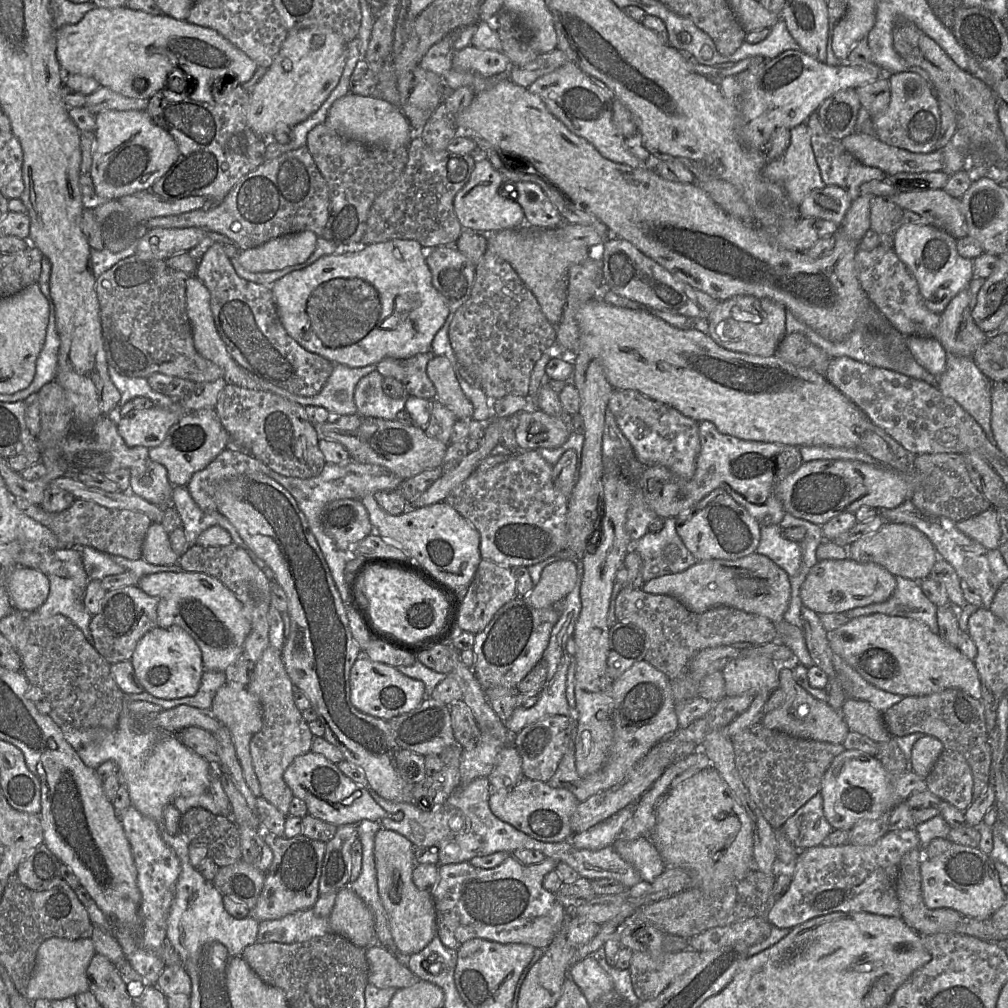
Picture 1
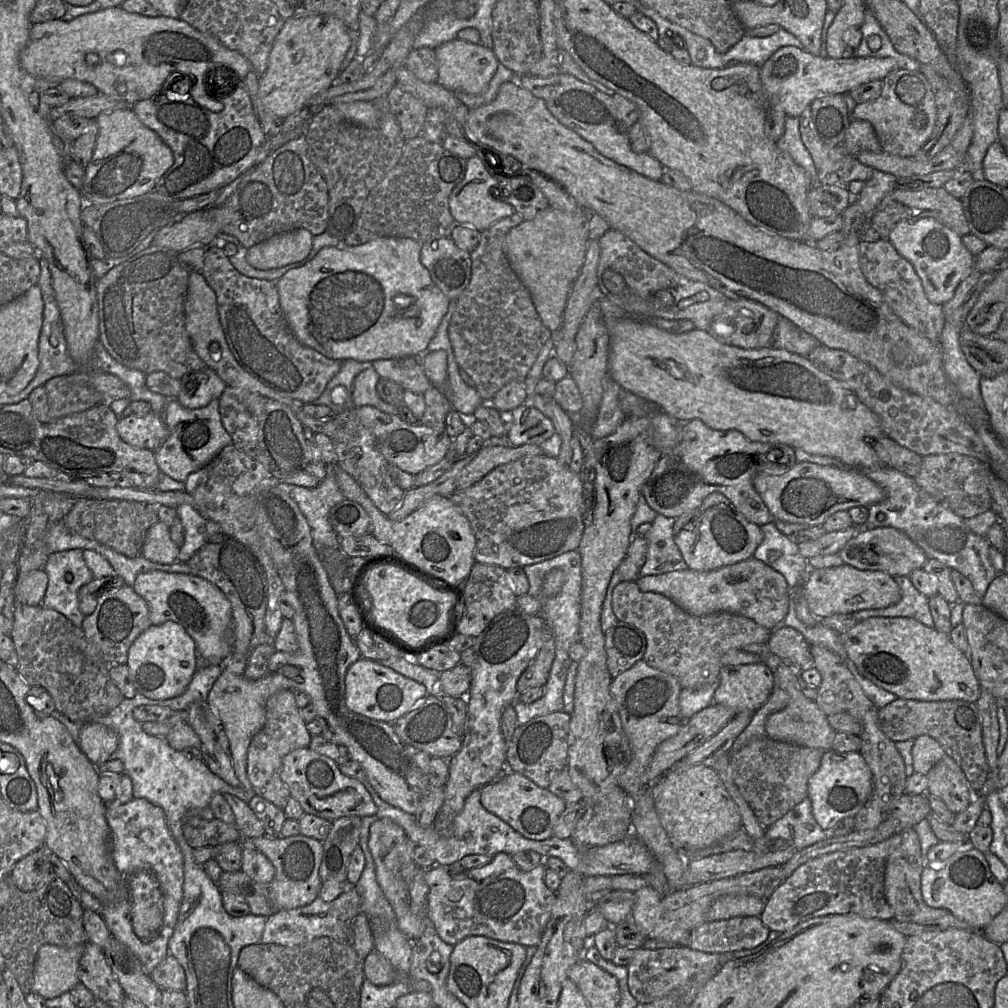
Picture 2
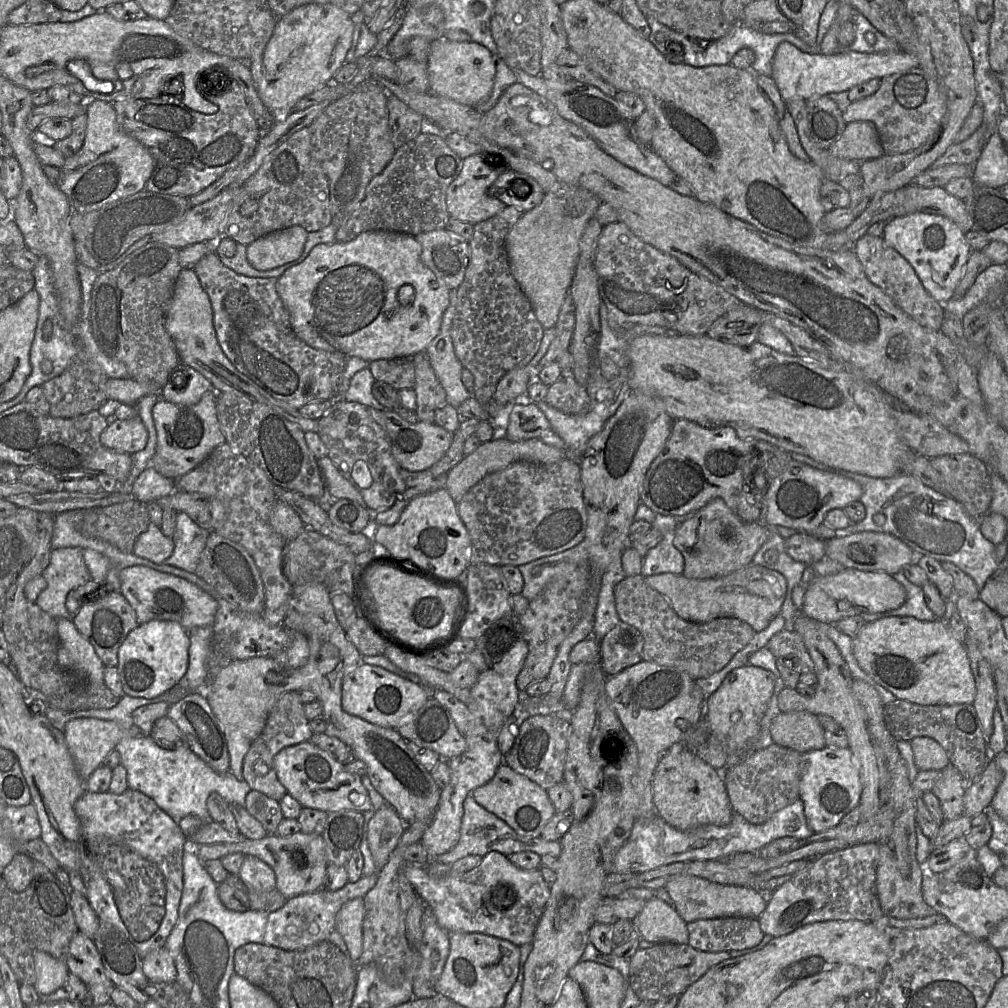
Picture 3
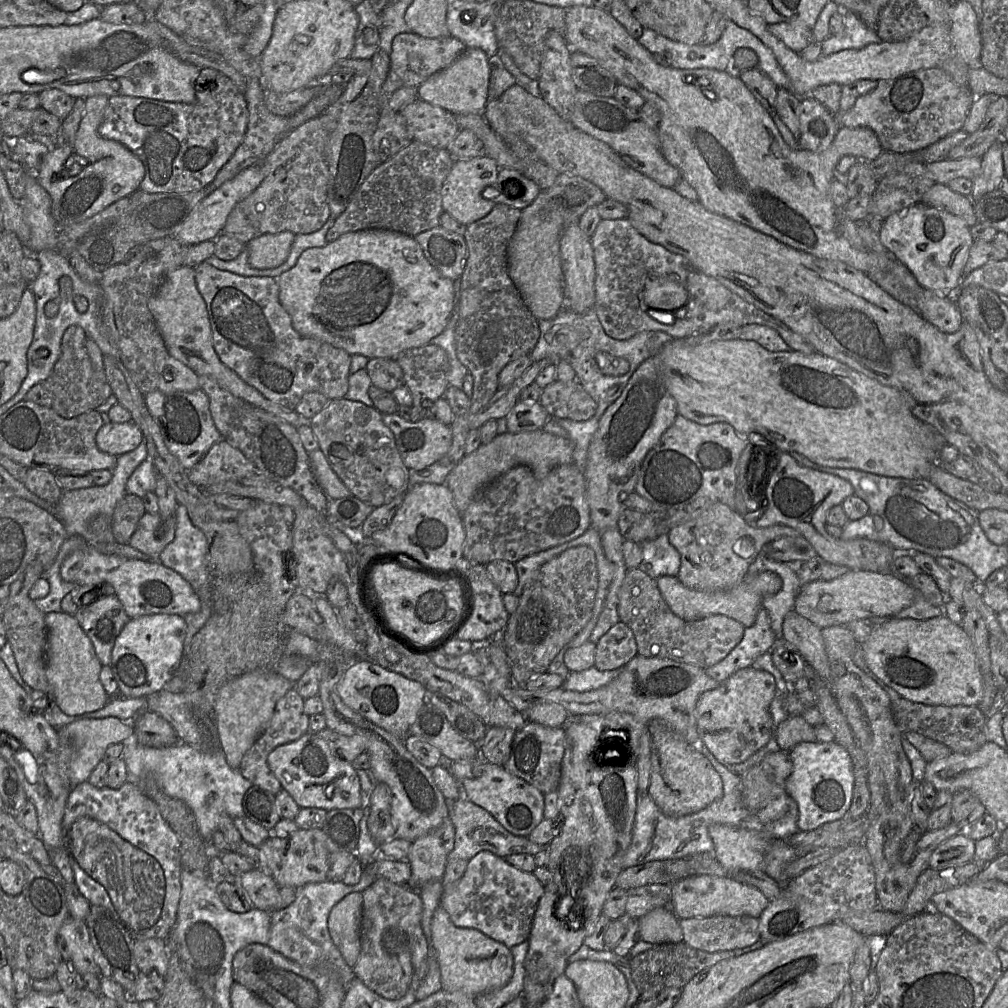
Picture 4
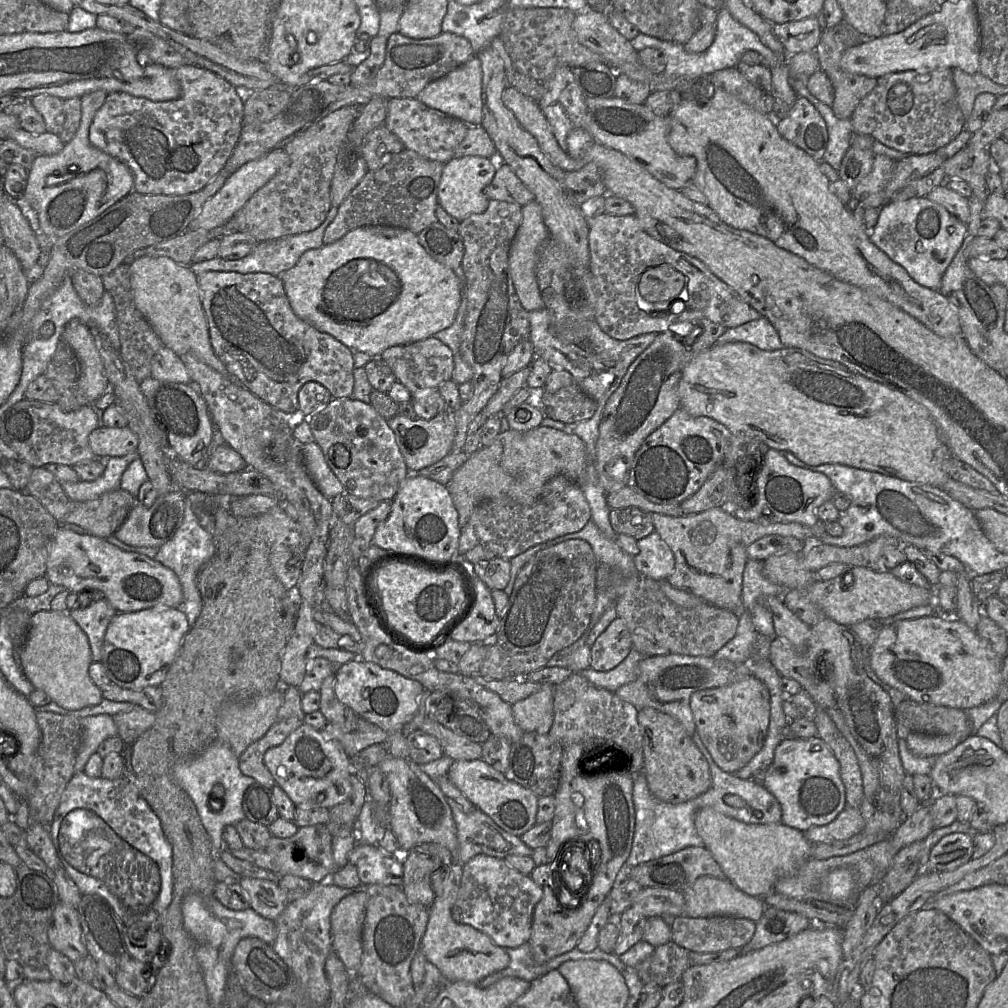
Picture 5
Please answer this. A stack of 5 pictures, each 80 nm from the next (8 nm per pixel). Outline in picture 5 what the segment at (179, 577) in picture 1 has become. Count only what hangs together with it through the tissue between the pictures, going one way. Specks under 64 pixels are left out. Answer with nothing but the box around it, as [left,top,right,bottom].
[45,525,183,612]

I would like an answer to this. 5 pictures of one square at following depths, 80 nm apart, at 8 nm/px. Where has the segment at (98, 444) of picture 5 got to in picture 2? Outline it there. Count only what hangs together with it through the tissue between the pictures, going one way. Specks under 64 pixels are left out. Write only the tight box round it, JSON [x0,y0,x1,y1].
[115,411,169,451]

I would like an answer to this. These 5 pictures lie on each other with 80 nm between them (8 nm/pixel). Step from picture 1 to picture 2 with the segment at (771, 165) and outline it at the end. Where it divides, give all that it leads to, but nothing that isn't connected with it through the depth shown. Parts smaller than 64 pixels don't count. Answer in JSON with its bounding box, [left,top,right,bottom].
[777,117,819,187]

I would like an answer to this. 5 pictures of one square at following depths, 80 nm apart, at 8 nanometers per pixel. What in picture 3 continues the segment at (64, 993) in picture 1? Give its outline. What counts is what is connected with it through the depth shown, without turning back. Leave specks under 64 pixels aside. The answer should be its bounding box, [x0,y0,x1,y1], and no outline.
[33,952,69,995]

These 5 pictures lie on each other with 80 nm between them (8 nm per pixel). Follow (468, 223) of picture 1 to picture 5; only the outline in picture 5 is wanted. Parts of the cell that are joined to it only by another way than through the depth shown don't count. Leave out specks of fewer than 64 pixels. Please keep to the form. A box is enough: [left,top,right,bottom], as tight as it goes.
[438,157,496,222]

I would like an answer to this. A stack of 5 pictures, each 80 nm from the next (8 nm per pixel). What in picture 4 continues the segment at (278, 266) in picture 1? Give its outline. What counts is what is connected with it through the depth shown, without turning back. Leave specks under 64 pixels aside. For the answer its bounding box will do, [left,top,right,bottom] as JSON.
[246,231,295,269]

